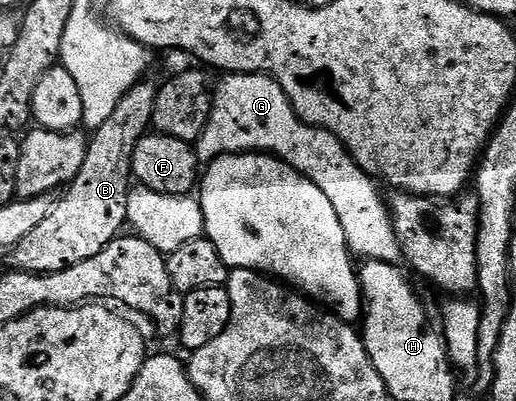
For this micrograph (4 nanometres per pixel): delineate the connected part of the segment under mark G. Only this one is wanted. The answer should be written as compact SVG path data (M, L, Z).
M236 72L226 74L221 77L222 81L217 81L216 91L214 92L214 108L210 111L210 120L206 123L206 129L202 132L202 137L196 142L196 151L198 159L202 162L209 162L216 159L218 156L227 156L228 154L236 154L237 152L264 152L272 156L277 156L279 160L285 164L290 164L302 176L307 176L313 184L320 186L320 190L324 190L324 194L328 194L328 202L332 202L332 210L336 210L336 218L340 218L340 226L344 226L344 238L349 246L351 253L355 257L362 256L363 261L367 260L387 260L394 262L399 259L400 249L398 239L394 233L394 219L390 216L390 210L387 201L382 200L382 196L378 193L378 188L373 184L371 173L365 172L362 167L350 157L350 152L346 147L331 134L327 128L316 128L313 124L306 124L294 112L294 107L290 105L290 99L284 94L284 90L279 86L278 81L269 74L259 74L257 72Z

